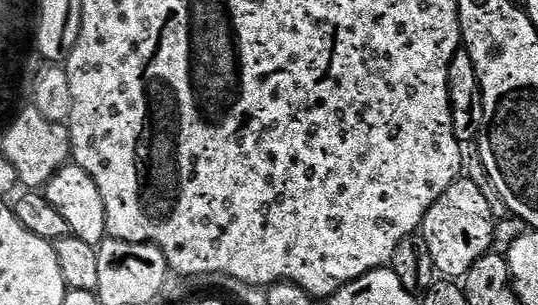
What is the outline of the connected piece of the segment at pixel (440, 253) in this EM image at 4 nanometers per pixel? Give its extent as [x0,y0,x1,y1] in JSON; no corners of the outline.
[421,176,495,280]

